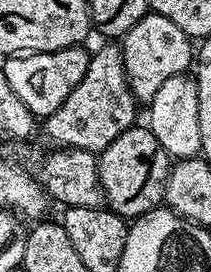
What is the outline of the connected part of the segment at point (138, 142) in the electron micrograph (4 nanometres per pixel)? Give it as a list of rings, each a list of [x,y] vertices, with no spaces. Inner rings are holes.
[[[149,126],[128,128],[98,155],[98,180],[105,206],[127,221],[139,219],[144,213],[163,206],[171,166],[170,156],[158,144]]]

